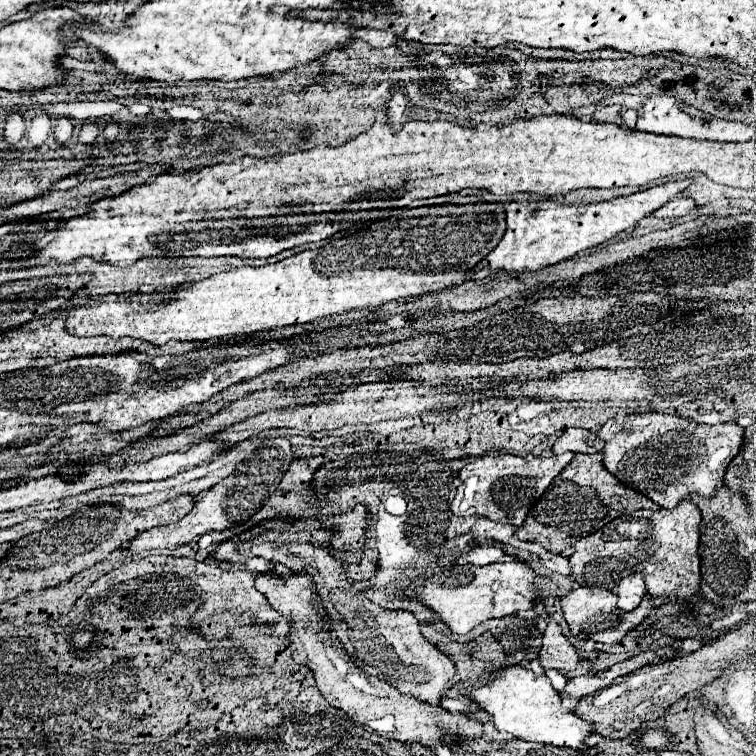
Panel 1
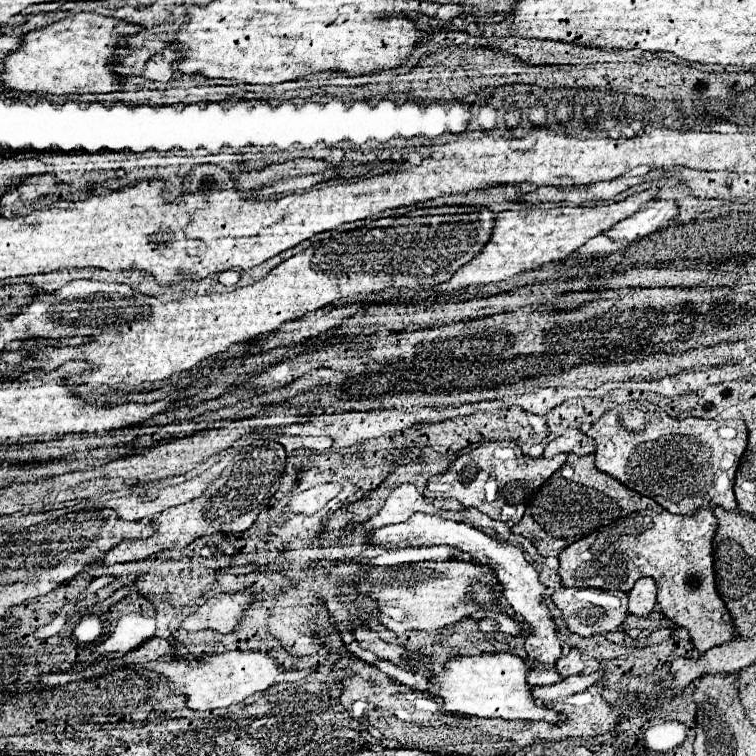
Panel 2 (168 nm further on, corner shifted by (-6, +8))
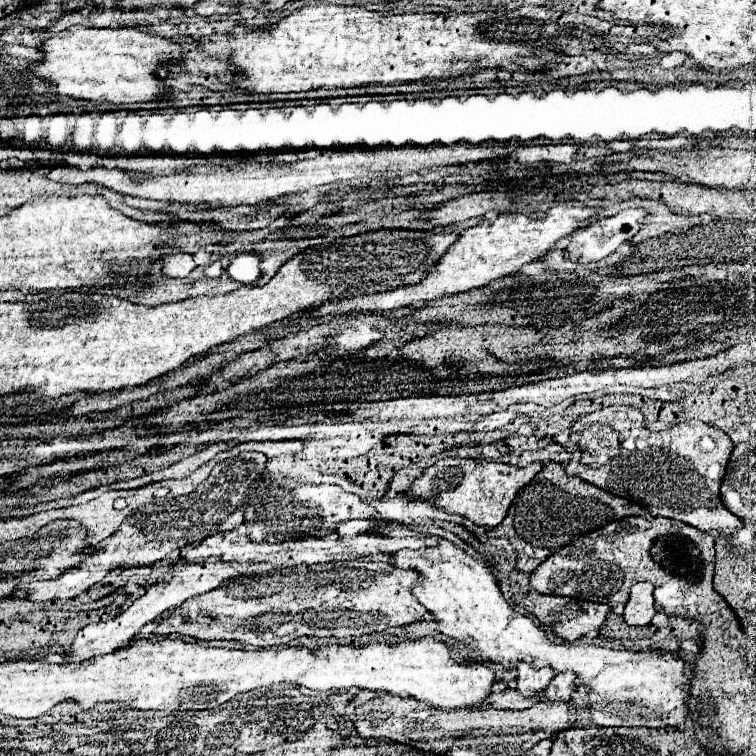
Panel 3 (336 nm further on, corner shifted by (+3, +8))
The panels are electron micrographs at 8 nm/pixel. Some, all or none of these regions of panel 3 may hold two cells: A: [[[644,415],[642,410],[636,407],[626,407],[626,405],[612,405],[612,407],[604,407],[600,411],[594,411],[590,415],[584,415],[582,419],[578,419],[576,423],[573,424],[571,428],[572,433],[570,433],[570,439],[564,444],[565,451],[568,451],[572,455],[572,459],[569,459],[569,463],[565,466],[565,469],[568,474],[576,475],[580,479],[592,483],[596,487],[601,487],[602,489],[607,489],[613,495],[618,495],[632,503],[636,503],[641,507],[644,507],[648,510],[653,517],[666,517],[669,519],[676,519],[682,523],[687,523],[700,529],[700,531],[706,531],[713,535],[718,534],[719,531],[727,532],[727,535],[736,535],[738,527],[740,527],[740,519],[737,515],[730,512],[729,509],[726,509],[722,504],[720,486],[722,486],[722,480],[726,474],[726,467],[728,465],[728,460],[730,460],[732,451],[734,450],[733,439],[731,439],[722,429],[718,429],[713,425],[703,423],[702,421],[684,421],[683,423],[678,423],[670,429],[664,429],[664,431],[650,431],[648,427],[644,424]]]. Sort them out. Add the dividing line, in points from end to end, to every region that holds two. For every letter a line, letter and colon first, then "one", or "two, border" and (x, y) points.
A: one

